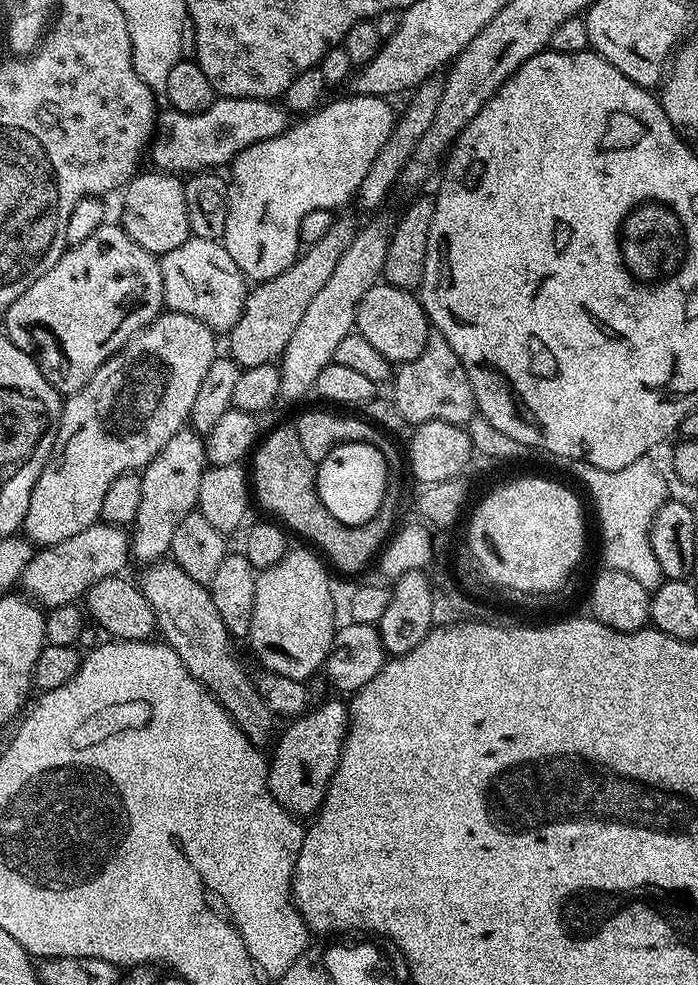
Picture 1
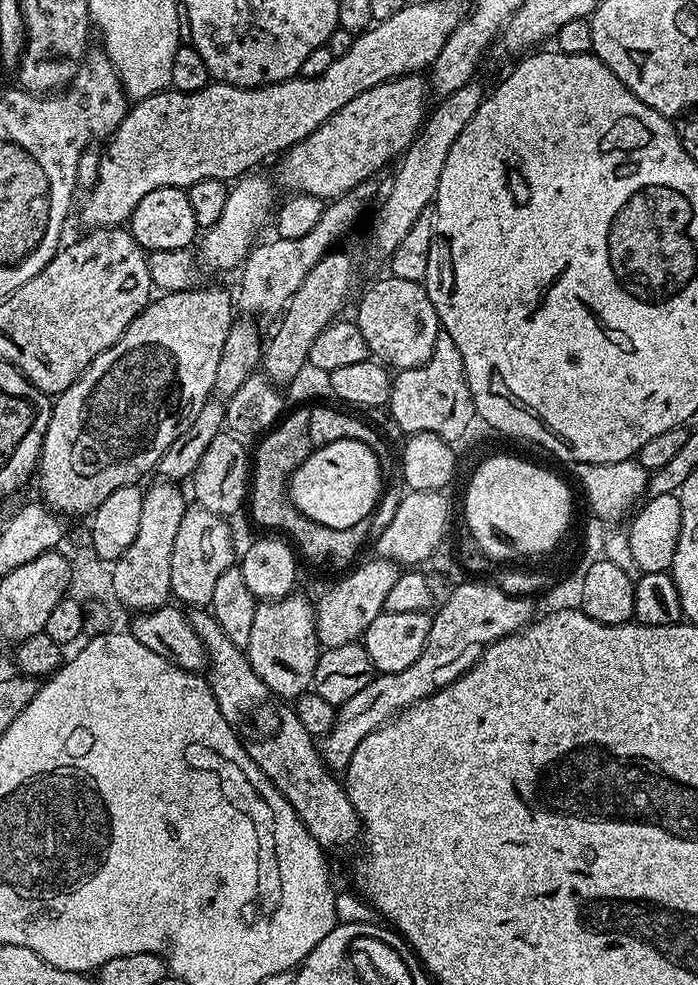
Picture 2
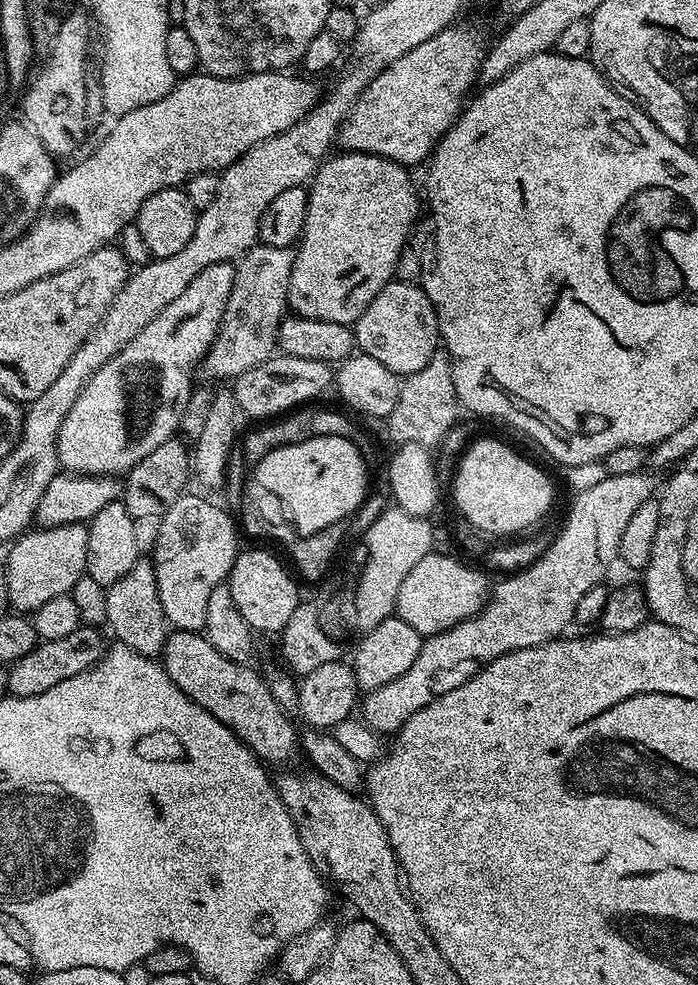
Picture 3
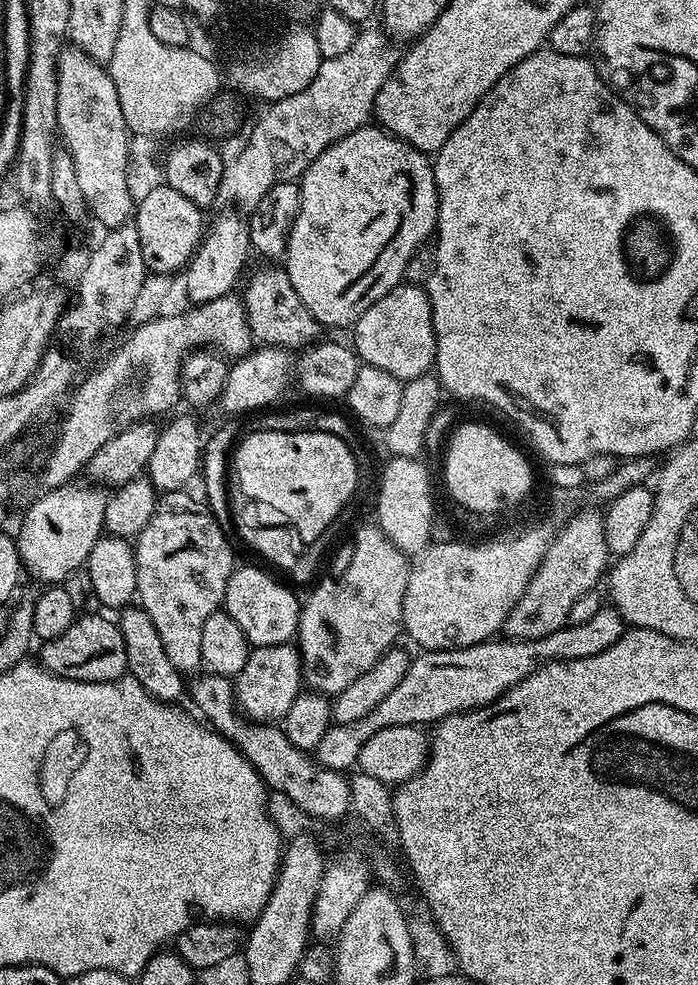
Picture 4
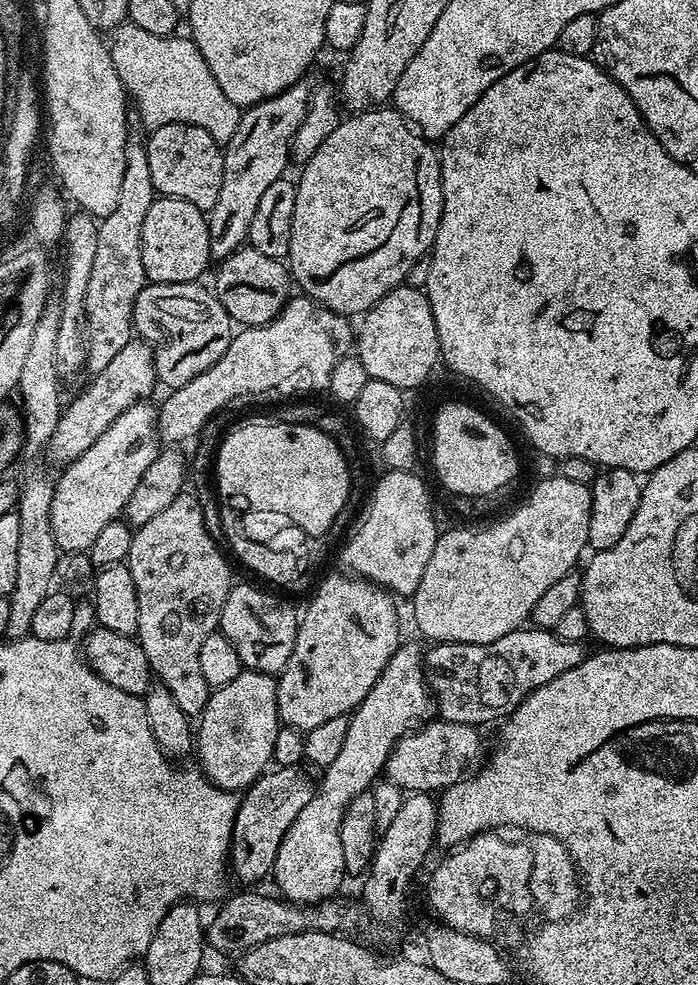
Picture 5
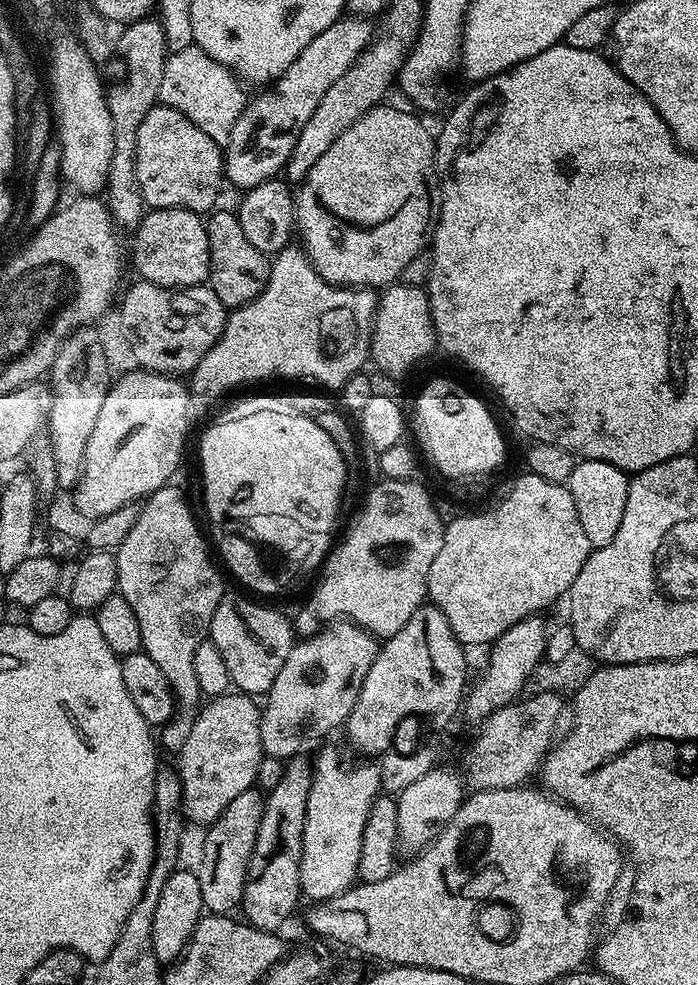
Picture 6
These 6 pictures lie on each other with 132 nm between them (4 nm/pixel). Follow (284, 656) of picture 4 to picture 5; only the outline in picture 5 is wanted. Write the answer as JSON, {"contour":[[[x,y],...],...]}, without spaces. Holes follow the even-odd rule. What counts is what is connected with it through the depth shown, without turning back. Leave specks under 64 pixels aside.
{"contour":[[[242,670],[238,678],[234,678],[234,682],[226,682],[226,686],[215,689],[209,695],[194,732],[194,756],[200,759],[198,767],[210,783],[225,788],[227,792],[244,790],[258,777],[264,775],[266,769],[273,763],[274,738],[278,738],[282,727],[276,705],[276,682],[275,675]]]}

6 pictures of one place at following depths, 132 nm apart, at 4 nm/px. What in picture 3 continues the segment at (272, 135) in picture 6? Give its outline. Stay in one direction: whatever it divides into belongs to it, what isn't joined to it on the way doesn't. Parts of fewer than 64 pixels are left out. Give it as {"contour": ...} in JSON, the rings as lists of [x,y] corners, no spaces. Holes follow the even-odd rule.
{"contour":[[[211,264],[133,338],[106,366],[86,382],[78,402],[58,430],[59,467],[78,476],[123,477],[146,454],[173,439],[194,391],[192,375],[201,367],[220,329],[222,314],[234,286],[236,264]]]}

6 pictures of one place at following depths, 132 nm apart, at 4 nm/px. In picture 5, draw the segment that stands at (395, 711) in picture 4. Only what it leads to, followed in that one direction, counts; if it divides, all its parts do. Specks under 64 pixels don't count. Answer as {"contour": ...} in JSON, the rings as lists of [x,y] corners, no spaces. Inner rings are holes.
{"contour":[[[521,626],[510,634],[502,634],[489,644],[438,644],[433,643],[432,649],[424,652],[424,671],[426,683],[434,697],[434,708],[438,711],[439,719],[485,726],[491,720],[499,721],[507,717],[512,709],[517,708],[528,693],[538,690],[538,686],[546,686],[546,682],[554,682],[558,674],[566,674],[566,670],[574,670],[584,661],[585,645],[566,642],[555,636],[547,628]],[[300,766],[273,767],[265,771],[253,784],[249,784],[239,797],[232,827],[230,872],[244,883],[241,885],[256,886],[259,885],[256,884],[259,880],[269,879],[278,854],[278,846],[286,830],[290,830],[290,822],[294,822],[294,818],[298,818],[298,813],[302,811],[302,806],[306,806],[306,802],[314,798],[317,781],[314,776],[312,780],[311,774],[303,772],[302,769]]]}

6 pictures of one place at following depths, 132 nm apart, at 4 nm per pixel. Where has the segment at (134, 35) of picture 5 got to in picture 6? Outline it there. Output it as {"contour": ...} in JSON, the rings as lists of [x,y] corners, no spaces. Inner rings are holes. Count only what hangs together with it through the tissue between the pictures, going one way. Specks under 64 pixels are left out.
{"contour":[[[191,46],[171,53],[165,60],[159,103],[186,114],[190,122],[206,130],[216,144],[223,146],[228,143],[230,130],[234,130],[234,122],[238,122],[238,114],[244,109],[246,95],[243,90],[241,81],[229,68],[214,62],[214,58],[207,56],[201,48]]]}

